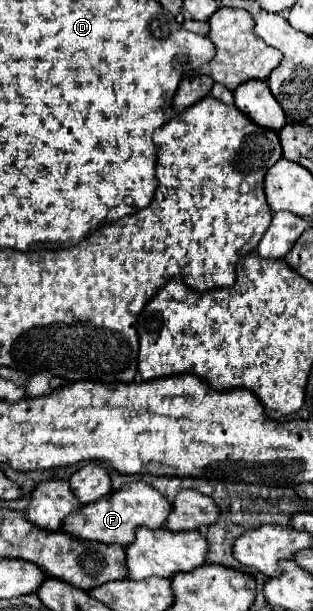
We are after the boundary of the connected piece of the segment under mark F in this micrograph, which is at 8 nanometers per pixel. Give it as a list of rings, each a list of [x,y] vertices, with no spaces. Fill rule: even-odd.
[[[130,482],[120,490],[100,498],[98,502],[84,504],[78,510],[70,512],[62,522],[62,530],[82,540],[126,546],[132,542],[136,526],[148,526],[148,528],[164,526],[164,520],[168,518],[168,510],[172,510],[172,504],[158,490],[154,490],[144,482]]]

